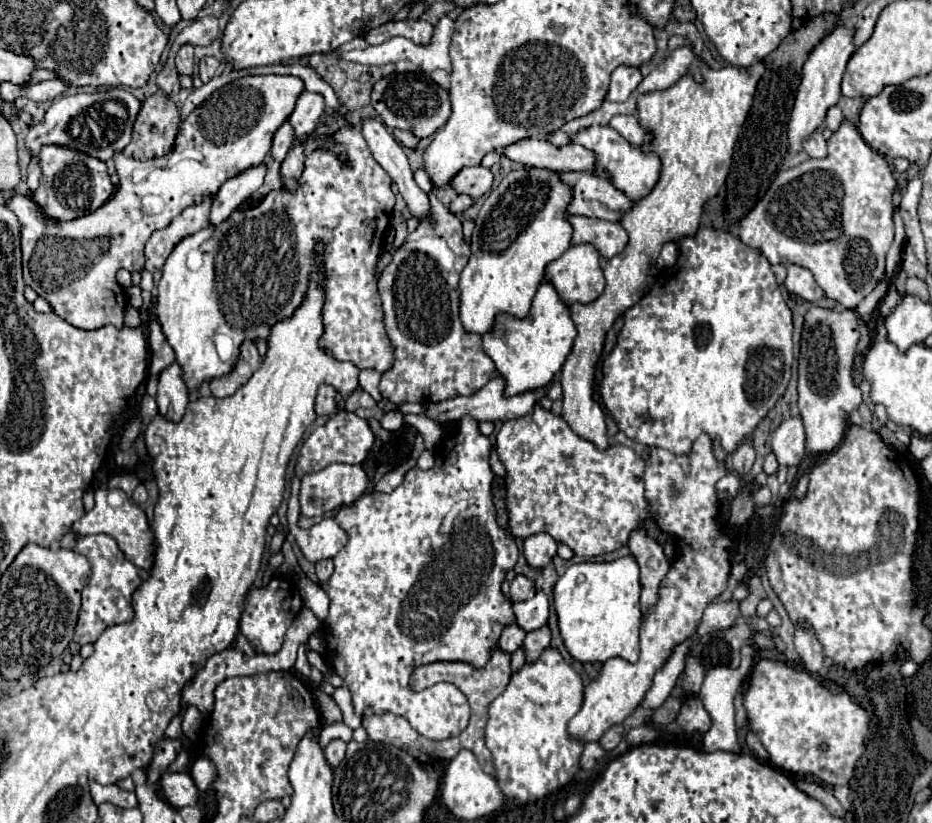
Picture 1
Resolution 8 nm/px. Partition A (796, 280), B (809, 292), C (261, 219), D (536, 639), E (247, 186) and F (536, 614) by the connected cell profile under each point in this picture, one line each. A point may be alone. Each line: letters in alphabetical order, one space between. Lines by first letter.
A B
C
D
E
F

